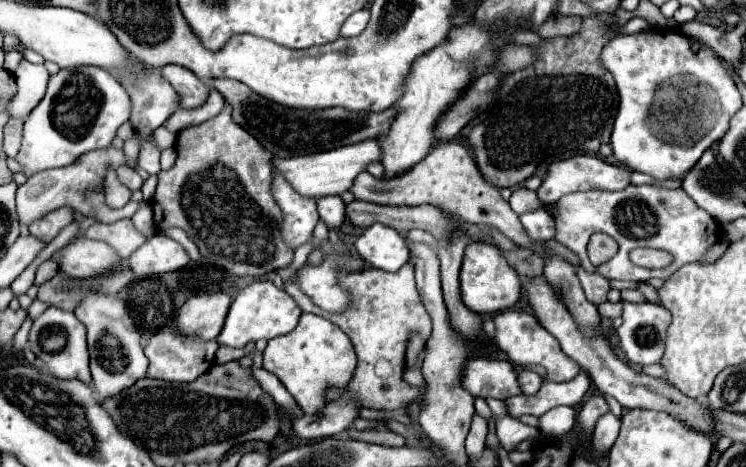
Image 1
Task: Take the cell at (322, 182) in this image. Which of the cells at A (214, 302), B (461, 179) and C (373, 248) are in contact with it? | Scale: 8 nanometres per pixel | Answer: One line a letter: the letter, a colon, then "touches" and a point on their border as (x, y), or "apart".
A: apart
B: touches (356, 178)
C: apart

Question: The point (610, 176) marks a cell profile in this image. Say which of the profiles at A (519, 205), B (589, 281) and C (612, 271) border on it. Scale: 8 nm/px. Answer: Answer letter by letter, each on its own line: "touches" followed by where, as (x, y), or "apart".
A: touches (539, 199)
B: apart
C: touches (590, 190)

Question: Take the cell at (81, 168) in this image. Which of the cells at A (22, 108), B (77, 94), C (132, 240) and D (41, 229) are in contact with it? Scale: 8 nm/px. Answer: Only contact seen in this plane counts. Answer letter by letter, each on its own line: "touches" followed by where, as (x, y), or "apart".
A: apart
B: touches (71, 163)
C: touches (110, 222)
D: touches (51, 211)

